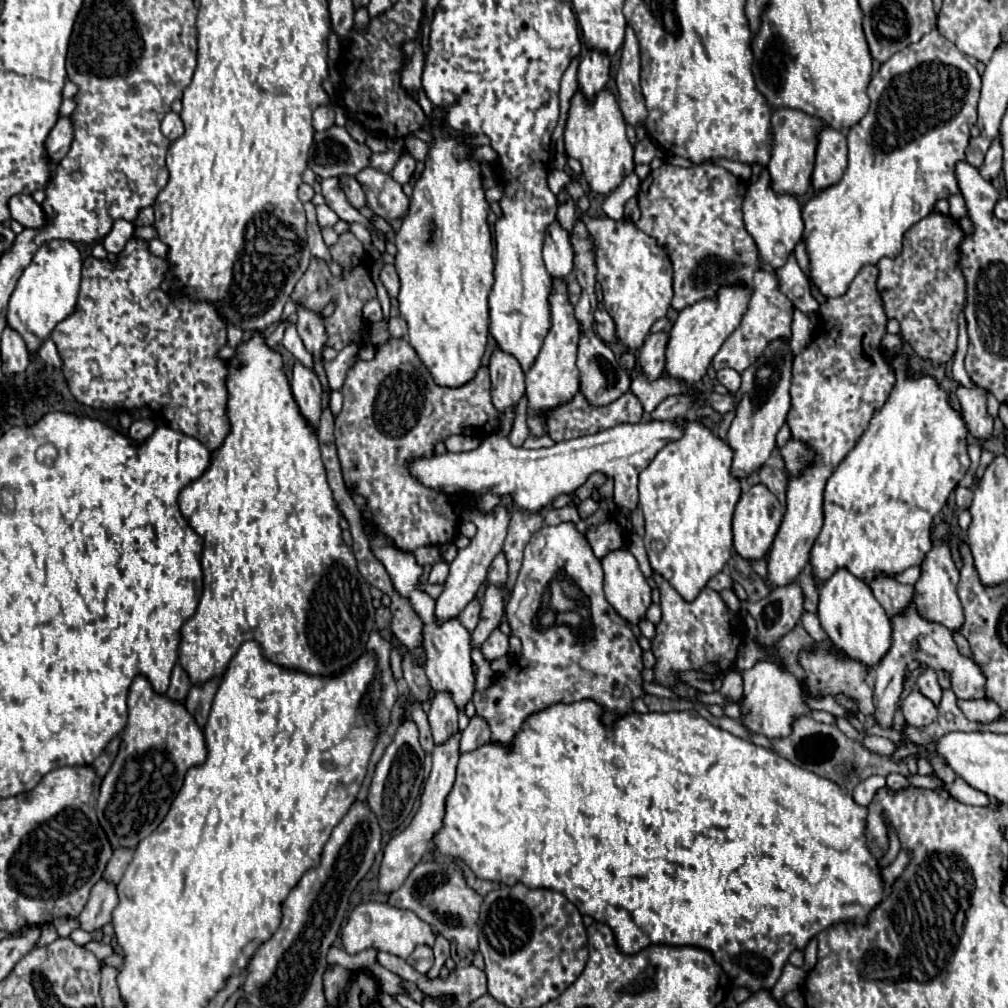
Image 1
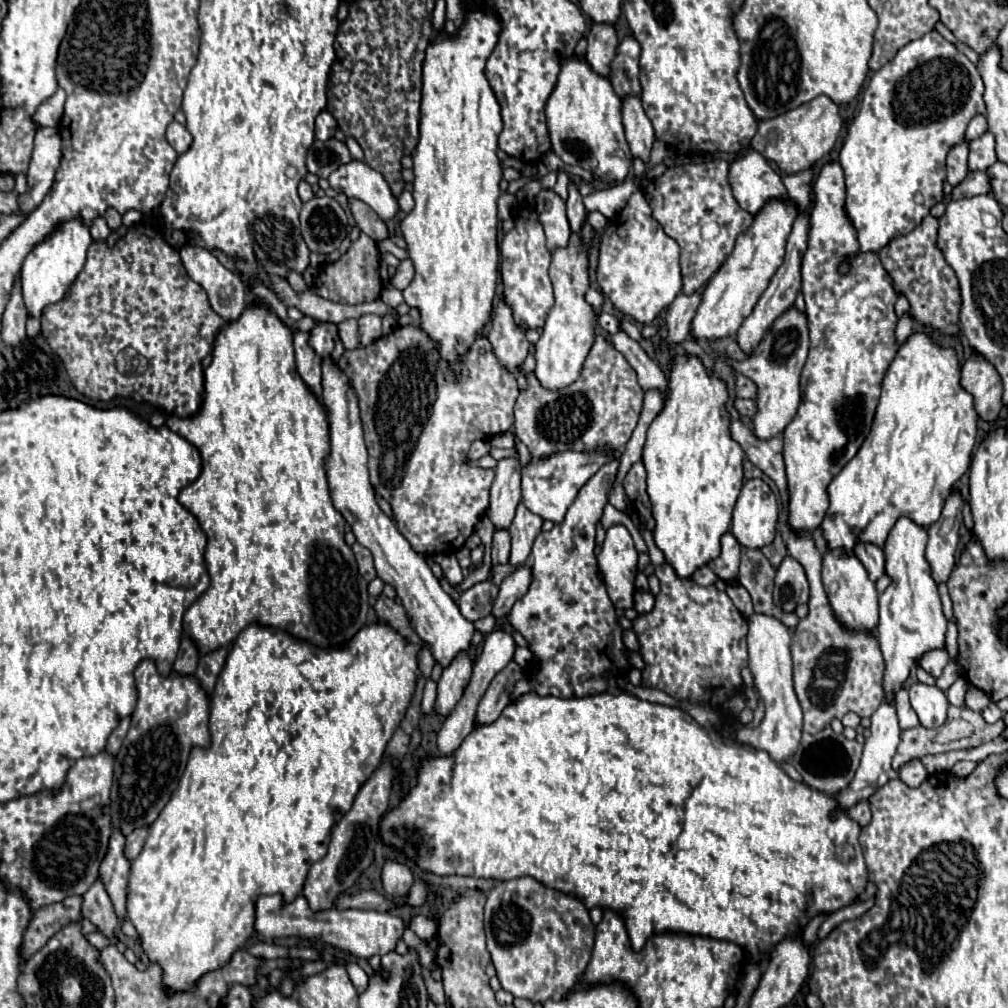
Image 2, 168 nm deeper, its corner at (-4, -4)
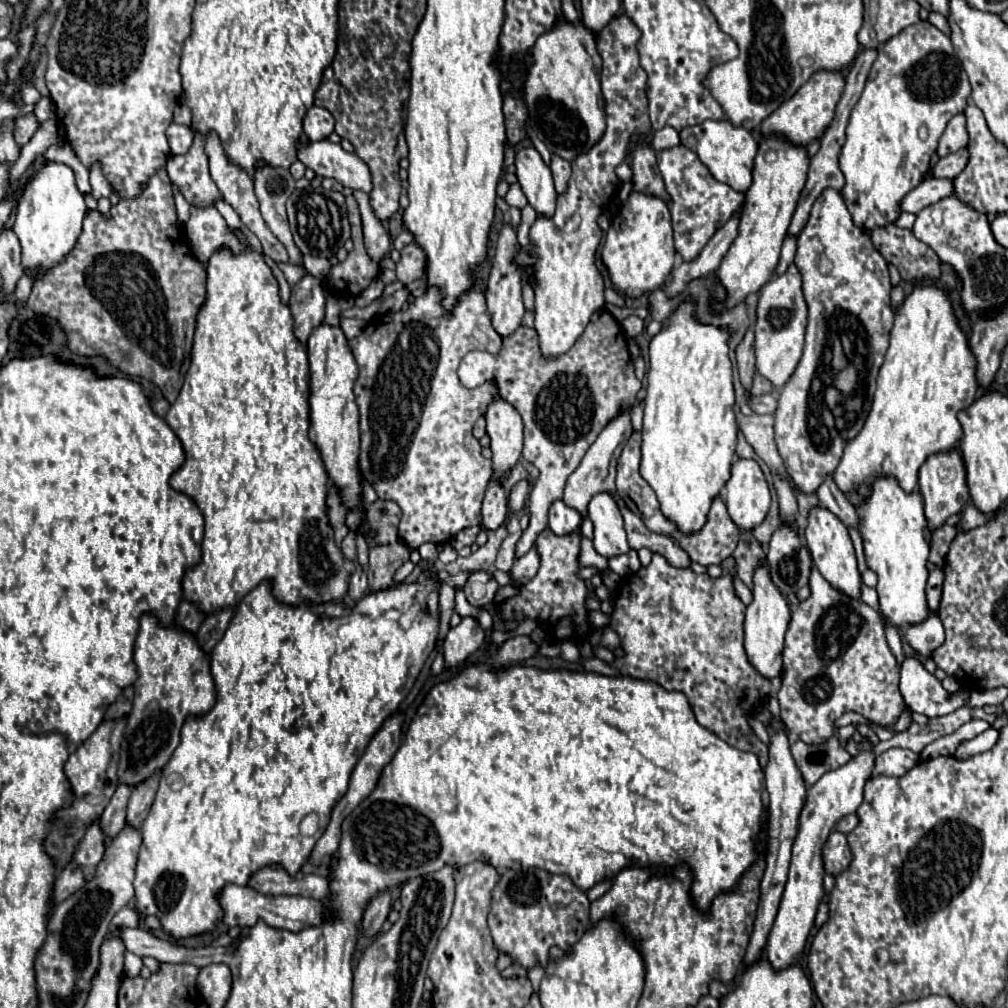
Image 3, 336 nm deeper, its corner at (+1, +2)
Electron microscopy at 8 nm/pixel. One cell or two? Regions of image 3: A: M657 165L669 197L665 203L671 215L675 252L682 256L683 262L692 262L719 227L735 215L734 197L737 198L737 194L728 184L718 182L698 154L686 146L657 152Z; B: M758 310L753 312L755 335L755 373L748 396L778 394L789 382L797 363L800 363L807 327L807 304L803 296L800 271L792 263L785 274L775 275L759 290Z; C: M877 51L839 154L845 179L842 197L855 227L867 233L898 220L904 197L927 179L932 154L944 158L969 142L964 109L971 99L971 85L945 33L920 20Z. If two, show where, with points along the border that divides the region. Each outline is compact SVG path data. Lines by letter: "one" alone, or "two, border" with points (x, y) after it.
A: one
B: two, border (755, 373), (760, 373), (770, 382), (772, 391)
C: two, border (963, 113), (954, 115), (947, 122), (939, 137), (937, 151)

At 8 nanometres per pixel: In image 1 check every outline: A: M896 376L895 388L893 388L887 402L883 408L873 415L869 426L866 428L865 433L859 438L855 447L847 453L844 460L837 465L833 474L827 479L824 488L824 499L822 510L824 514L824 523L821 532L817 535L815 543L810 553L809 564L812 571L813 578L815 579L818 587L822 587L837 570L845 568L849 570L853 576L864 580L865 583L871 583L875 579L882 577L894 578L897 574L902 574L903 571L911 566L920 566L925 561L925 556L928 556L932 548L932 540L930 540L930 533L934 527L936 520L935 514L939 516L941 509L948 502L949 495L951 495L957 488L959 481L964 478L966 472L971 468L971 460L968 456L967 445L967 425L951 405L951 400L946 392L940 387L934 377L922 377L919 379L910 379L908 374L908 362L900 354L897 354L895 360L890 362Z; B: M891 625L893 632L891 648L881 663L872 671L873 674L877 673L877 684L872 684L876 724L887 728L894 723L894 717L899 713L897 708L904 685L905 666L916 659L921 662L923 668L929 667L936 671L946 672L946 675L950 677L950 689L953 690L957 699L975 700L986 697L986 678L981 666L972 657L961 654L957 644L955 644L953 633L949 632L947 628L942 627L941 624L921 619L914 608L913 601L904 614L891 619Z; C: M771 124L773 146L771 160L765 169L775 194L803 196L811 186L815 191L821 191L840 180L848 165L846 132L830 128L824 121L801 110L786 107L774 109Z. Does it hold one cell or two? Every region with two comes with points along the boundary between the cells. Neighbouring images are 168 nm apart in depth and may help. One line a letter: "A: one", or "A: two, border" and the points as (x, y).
A: one
B: one
C: two, border (826, 125), (816, 134), (815, 157), (810, 178), (812, 185)

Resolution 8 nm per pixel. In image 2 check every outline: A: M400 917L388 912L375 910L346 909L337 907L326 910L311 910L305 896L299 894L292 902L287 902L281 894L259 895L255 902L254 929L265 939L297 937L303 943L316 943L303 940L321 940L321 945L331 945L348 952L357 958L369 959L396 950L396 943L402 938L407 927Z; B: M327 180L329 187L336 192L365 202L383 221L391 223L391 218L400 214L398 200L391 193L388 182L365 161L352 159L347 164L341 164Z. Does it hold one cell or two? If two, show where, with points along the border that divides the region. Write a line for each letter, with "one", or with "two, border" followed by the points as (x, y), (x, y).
A: one
B: one

